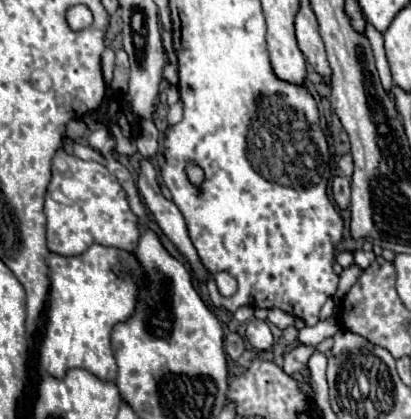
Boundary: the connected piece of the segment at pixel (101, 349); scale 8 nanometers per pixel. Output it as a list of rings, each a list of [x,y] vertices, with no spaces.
[[[93,244],[79,256],[59,256],[49,254],[47,266],[51,270],[51,300],[49,300],[49,320],[47,320],[47,332],[45,340],[39,350],[39,366],[43,372],[55,378],[63,378],[67,370],[71,368],[85,368],[97,378],[105,382],[117,380],[117,364],[115,356],[111,354],[111,330],[115,324],[127,322],[133,316],[137,294],[139,294],[139,282],[143,286],[143,270],[137,258],[119,248],[107,248],[101,244]]]

